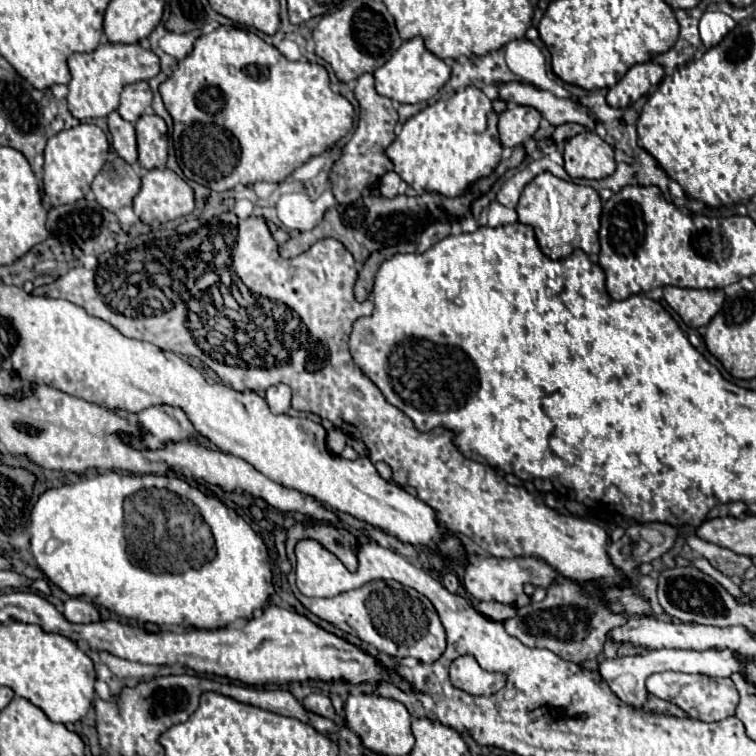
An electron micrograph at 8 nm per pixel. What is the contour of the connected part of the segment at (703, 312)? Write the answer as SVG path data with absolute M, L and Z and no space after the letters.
M665 287L663 299L667 305L683 319L691 329L707 325L713 315L721 309L725 295L721 289L683 289L683 287Z

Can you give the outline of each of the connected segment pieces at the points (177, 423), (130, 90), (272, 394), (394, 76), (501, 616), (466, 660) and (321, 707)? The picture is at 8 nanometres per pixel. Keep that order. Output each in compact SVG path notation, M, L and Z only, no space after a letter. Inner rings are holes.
M169 405L149 407L137 413L137 421L143 429L147 429L145 437L129 439L129 443L137 449L141 447L157 449L163 447L167 441L183 441L195 437L195 431L187 415L177 407L169 407Z
M139 81L133 85L127 85L121 93L121 105L119 105L119 115L131 123L135 123L145 109L151 105L151 89L147 85L147 81Z
M275 385L267 389L265 401L269 405L269 409L279 415L279 413L287 413L291 409L291 391L287 385Z
M413 37L405 41L393 53L393 57L383 67L379 67L373 75L375 75L375 91L379 95L389 97L397 103L421 103L421 101L431 99L449 81L451 67L443 59L429 53L421 37Z
M481 601L481 603L475 605L475 609L481 615L485 615L493 621L505 621L505 619L511 619L513 615L517 615L515 607L509 607L509 605L503 605L503 603L485 603L485 601Z
M473 655L455 659L449 669L451 683L469 695L493 695L505 687L505 673L489 673L481 669Z
M309 695L303 699L303 707L307 711L313 711L315 715L321 715L321 717L327 717L327 719L335 719L335 711L333 711L333 705L329 701L329 697L325 695Z

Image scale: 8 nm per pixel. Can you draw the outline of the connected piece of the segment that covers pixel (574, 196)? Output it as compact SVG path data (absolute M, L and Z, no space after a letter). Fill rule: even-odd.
M541 173L525 185L517 205L517 215L521 223L529 223L533 227L537 243L549 259L563 259L575 249L581 249L587 255L599 253L597 233L601 219L601 199L593 187L575 185L551 173Z

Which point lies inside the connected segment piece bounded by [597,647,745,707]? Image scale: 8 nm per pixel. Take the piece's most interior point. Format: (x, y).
(716, 663)

